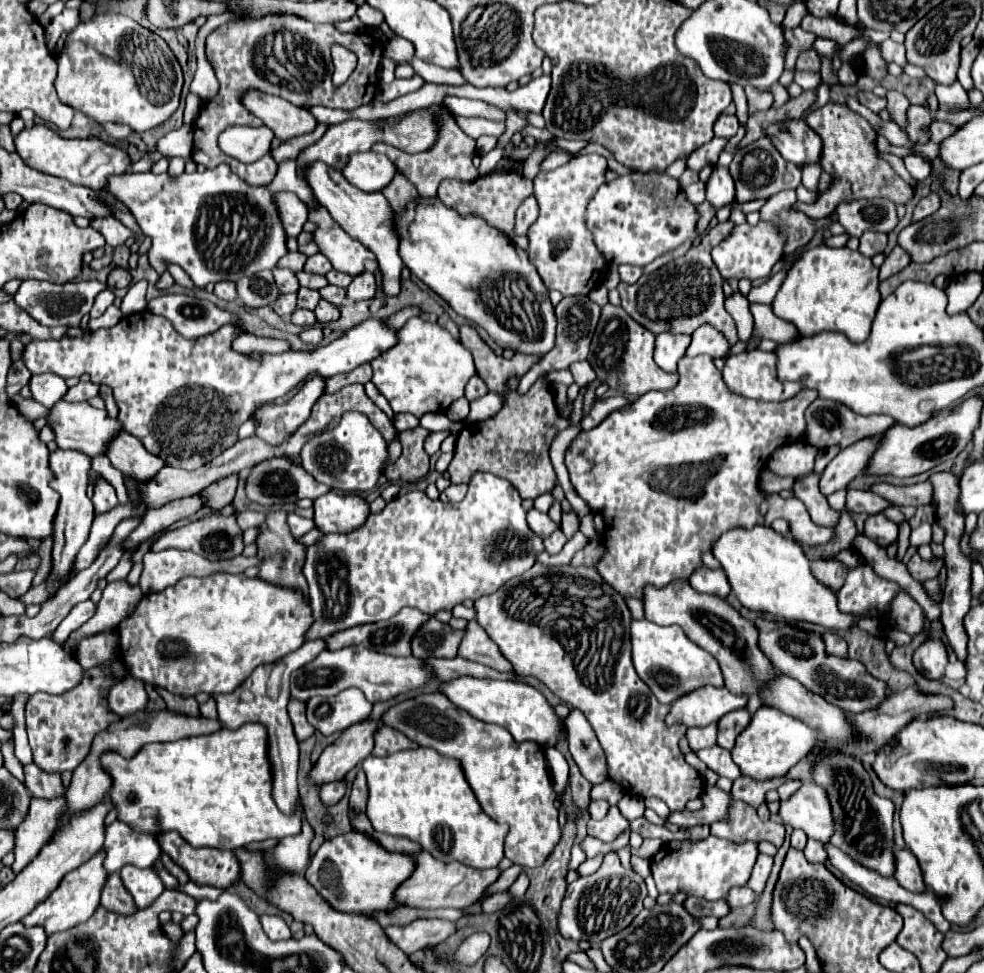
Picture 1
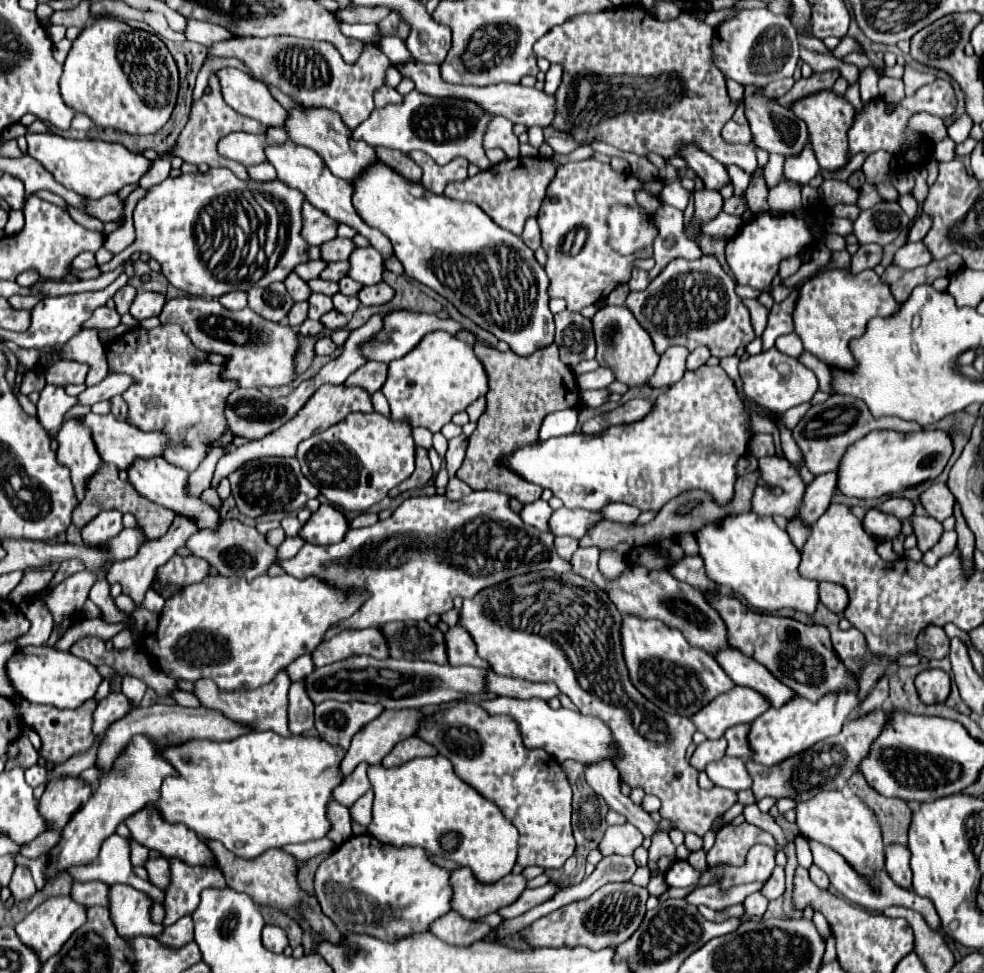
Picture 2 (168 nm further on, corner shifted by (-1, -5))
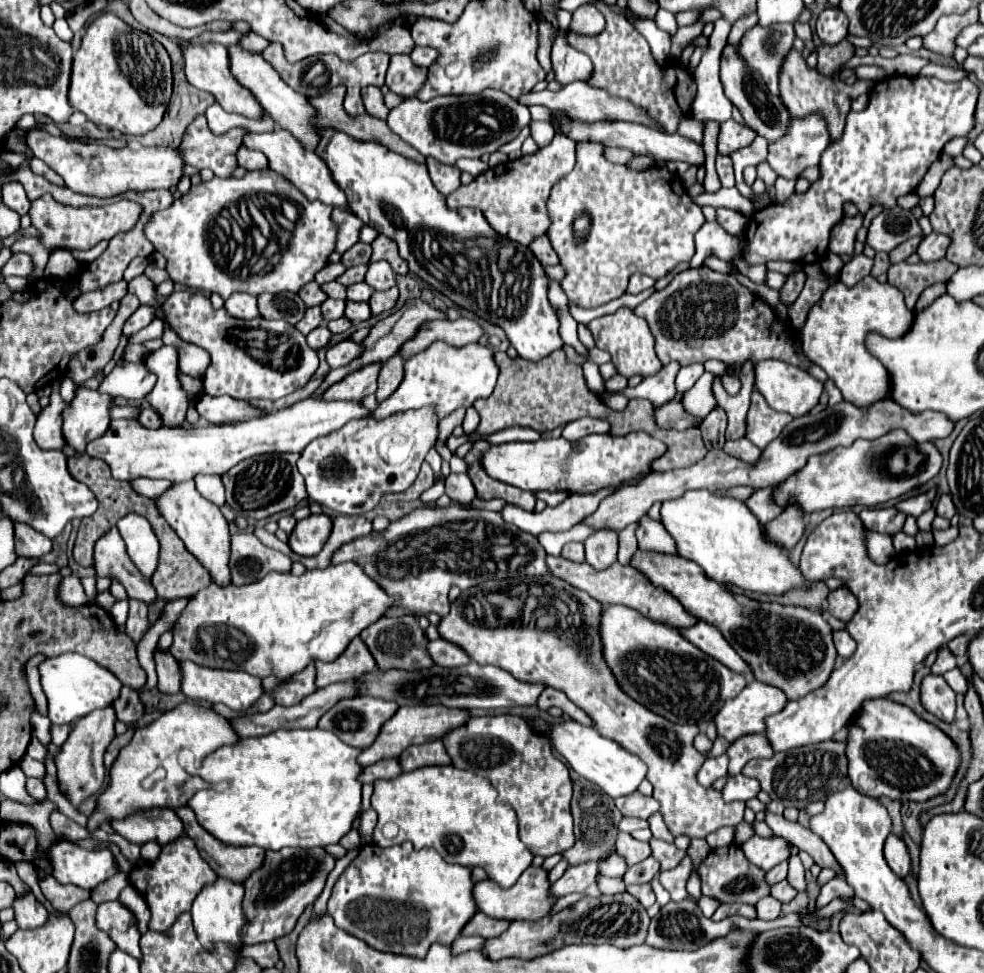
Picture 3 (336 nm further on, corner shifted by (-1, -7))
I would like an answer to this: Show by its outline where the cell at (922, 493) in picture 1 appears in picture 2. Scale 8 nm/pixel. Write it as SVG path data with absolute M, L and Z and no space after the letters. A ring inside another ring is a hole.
M933 483L923 495L921 495L921 503L927 509L927 513L931 517L935 517L937 521L945 521L947 517L953 515L953 505L955 505L955 497L953 493L947 489L945 483Z

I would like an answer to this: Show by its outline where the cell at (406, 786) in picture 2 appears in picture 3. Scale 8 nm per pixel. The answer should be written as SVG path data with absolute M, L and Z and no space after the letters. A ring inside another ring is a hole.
M431 765L395 779L377 779L371 805L379 815L373 841L379 847L411 841L419 851L433 847L445 861L483 867L499 887L511 887L531 865L533 855L517 835L515 811L499 797L495 787L471 771L453 765Z

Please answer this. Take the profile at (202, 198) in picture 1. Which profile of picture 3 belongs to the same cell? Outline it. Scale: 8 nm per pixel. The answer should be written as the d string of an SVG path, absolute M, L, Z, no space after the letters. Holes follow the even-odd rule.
M261 169L249 171L243 179L213 177L211 181L193 185L189 193L175 199L167 209L151 213L145 225L145 237L167 259L169 277L185 287L219 293L223 299L229 299L237 291L245 291L249 295L281 291L297 293L305 283L313 281L313 275L327 263L327 257L333 251L337 229L331 221L331 209L333 207L321 201L309 201L297 187L275 171ZM253 193L281 195L281 199L289 199L297 205L299 219L293 229L293 241L277 241L277 245L265 241L267 245L263 247L249 247L241 249L241 255L231 255L231 239L225 233L219 233L217 219L229 203Z

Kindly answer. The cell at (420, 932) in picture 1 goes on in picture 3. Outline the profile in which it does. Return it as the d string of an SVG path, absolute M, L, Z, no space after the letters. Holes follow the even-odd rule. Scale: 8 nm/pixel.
M475 913L469 919L469 923L461 929L461 935L481 935L485 939L491 939L491 937L499 937L507 927L509 927L509 921L505 919L493 919L493 917Z

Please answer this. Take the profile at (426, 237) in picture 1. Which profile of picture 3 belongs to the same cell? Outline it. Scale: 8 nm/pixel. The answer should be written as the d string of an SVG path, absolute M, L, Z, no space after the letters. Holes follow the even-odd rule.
M327 129L325 135L321 135L321 147L317 147L315 153L325 159L333 171L333 179L349 199L349 209L365 225L373 227L381 235L387 235L399 245L399 255L409 263L411 273L421 277L435 291L447 295L455 305L501 327L509 343L517 349L519 357L539 361L551 351L561 349L563 339L559 337L559 321L547 301L549 279L539 259L529 247L513 243L511 239L493 231L479 209L449 209L445 195L435 189L425 163L413 163L411 159L405 159L375 141L355 141L335 129Z

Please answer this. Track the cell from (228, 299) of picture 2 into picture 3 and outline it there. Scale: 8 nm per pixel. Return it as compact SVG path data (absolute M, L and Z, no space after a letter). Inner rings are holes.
M233 293L225 301L225 309L229 315L239 317L239 319L253 319L259 315L257 311L257 297L247 295L247 293Z

